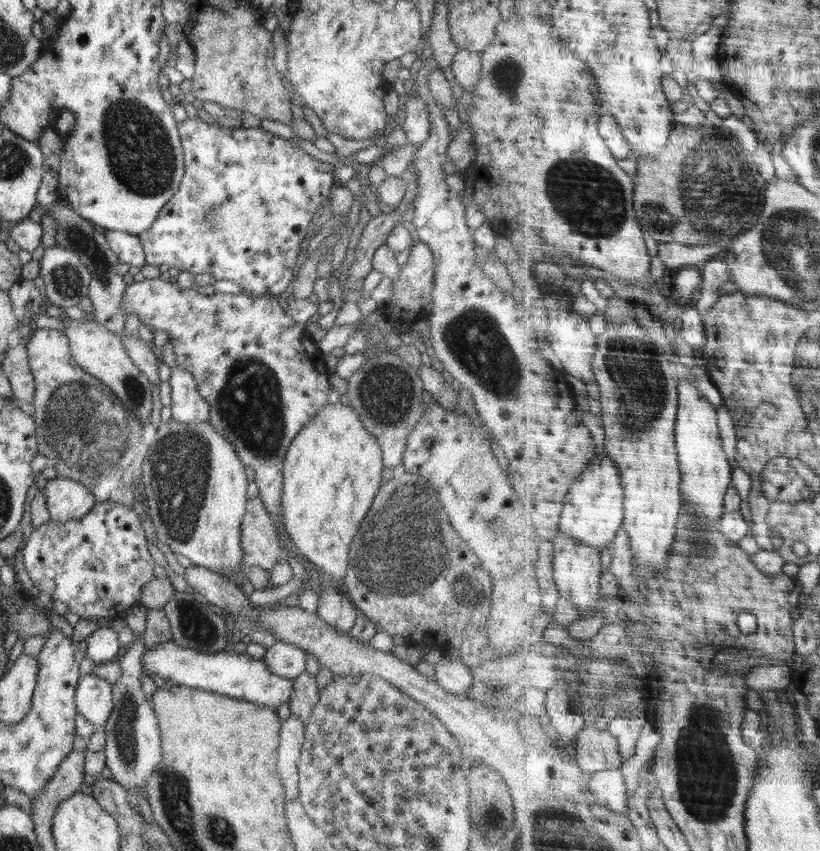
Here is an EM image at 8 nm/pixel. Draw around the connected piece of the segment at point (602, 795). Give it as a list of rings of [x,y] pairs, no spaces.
[[[621,769],[594,772],[589,788],[595,796],[598,796],[600,804],[606,808],[619,814],[630,812],[628,786],[626,786]]]

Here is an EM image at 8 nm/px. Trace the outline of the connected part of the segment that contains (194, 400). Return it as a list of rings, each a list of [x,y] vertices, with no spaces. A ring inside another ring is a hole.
[[[180,364],[172,368],[169,383],[172,387],[172,392],[170,392],[170,399],[172,399],[172,404],[170,404],[171,418],[174,421],[184,425],[201,424],[209,421],[209,404],[199,393],[196,380]]]

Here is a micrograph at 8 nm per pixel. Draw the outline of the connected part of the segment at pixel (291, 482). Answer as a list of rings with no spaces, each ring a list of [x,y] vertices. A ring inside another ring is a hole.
[[[326,404],[314,419],[300,430],[283,463],[283,523],[301,554],[320,571],[334,580],[343,580],[348,571],[352,538],[368,514],[379,492],[384,470],[383,457],[376,440],[364,429],[359,416],[349,404]]]

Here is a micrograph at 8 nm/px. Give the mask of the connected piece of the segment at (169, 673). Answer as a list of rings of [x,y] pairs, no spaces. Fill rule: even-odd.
[[[174,640],[146,648],[142,654],[142,670],[146,676],[170,680],[178,686],[200,688],[200,690],[216,692],[222,696],[229,696],[274,710],[289,702],[290,695],[292,695],[292,683],[294,683],[292,679],[272,674],[261,659],[254,659],[248,654],[236,654],[228,651],[208,654],[193,648],[186,648]]]

